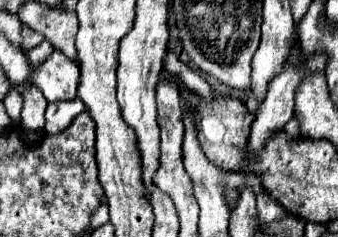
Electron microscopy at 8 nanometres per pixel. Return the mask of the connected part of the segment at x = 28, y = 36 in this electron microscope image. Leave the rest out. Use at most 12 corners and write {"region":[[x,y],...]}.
{"region":[[23,26],[21,48],[31,50],[43,40],[41,34]]}

